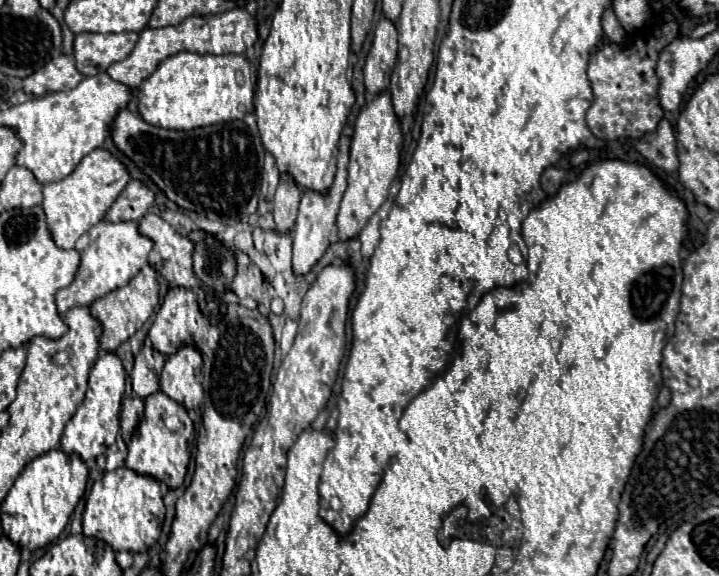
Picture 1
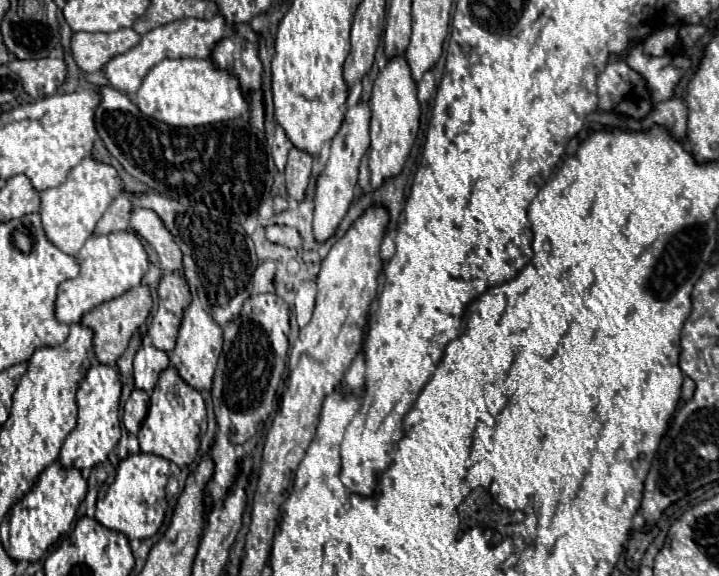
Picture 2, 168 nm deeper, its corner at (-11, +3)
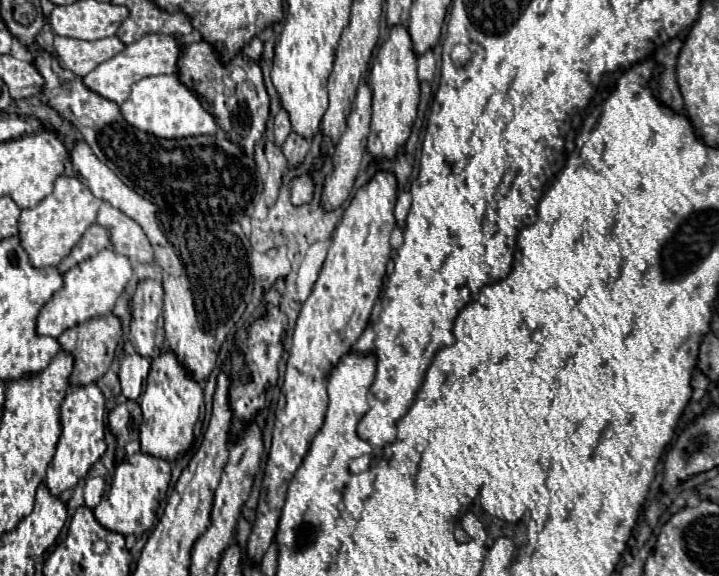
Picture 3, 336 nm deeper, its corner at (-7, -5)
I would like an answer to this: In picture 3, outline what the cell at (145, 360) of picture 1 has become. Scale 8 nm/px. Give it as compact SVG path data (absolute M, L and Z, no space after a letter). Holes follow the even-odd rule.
M133 353L133 355L123 355L119 361L119 383L121 383L121 393L127 399L139 399L143 393L143 381L147 379L149 373L149 359Z

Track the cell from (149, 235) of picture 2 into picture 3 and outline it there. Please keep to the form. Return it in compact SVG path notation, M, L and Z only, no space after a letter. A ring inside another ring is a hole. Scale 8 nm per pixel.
M107 201L101 203L97 213L97 225L105 227L113 245L113 251L131 259L131 263L153 263L153 249L143 229L135 225L125 213L111 207Z

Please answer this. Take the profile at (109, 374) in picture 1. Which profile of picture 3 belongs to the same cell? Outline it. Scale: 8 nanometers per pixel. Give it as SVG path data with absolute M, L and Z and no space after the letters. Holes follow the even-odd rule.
M85 385L69 389L61 407L59 407L59 421L61 421L61 437L57 443L57 451L53 461L49 463L45 487L53 495L61 495L65 489L73 489L81 477L87 475L91 465L105 453L105 397L99 387Z

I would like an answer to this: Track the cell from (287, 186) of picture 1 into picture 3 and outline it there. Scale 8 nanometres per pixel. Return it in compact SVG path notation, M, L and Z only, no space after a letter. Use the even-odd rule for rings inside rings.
M291 131L289 137L287 137L287 141L281 145L281 149L283 149L289 165L295 167L295 165L299 165L305 159L305 155L309 151L309 139L305 139L299 133Z

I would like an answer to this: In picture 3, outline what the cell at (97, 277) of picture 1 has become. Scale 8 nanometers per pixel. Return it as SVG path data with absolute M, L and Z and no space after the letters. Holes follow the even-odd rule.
M103 249L95 257L75 265L63 275L63 287L57 293L53 293L53 297L41 307L37 315L37 333L57 339L69 327L75 327L95 317L109 315L131 275L131 261L127 261L127 257L119 257L111 249Z

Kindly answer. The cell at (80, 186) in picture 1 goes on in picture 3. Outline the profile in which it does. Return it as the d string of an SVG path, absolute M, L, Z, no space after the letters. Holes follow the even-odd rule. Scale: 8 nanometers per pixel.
M57 177L53 191L37 207L25 209L19 215L19 243L27 251L29 263L33 267L59 265L59 261L79 243L79 237L87 227L95 223L101 203L103 201L97 199L77 177Z

